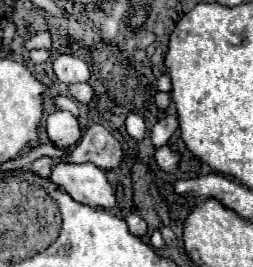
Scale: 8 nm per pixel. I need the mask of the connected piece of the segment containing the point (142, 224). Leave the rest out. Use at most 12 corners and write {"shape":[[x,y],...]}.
{"shape":[[138,213],[126,217],[128,229],[138,237],[148,233],[148,225]]}

